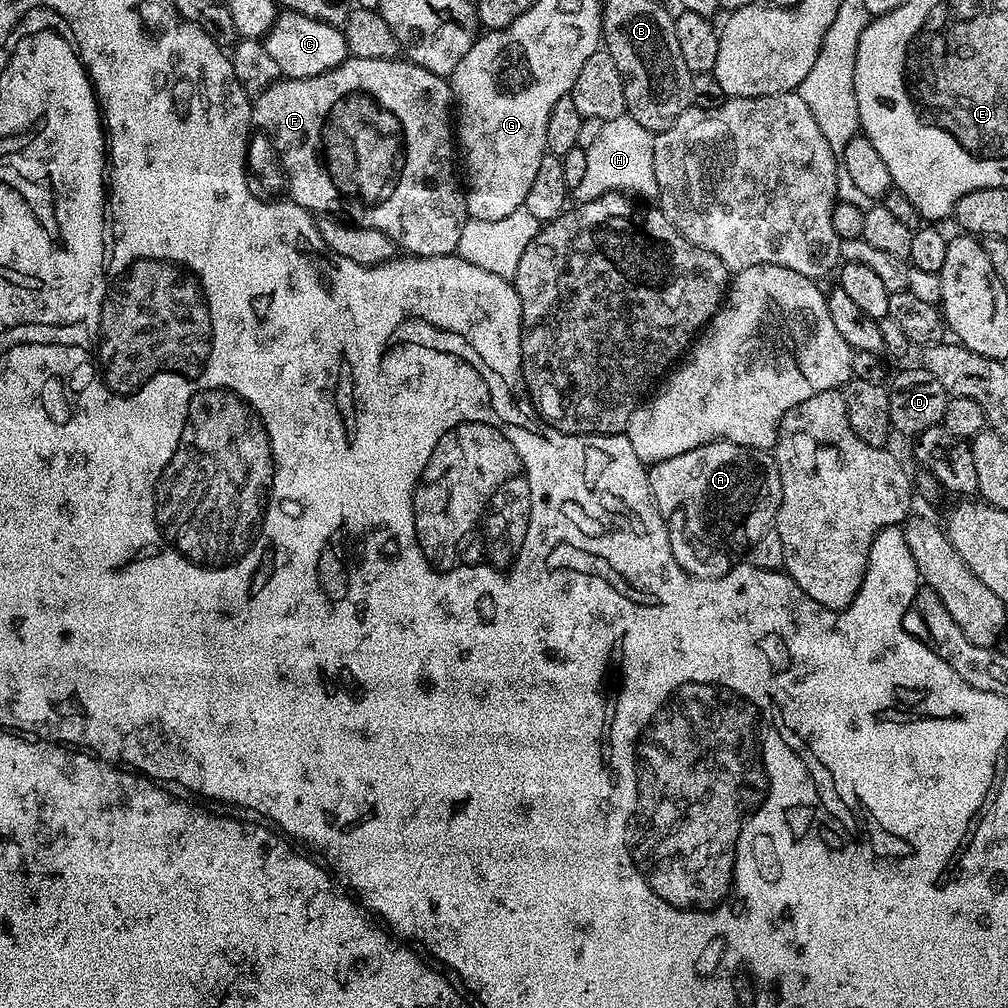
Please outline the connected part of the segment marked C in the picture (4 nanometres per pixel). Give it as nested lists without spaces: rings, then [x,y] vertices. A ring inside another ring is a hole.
[[[281,11],[270,26],[268,35],[263,37],[263,42],[270,58],[278,62],[281,77],[290,80],[314,78],[314,74],[322,74],[349,57],[346,38],[337,25],[318,22],[297,12]]]

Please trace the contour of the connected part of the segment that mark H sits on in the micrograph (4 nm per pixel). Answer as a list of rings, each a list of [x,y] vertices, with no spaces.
[[[627,114],[604,121],[598,138],[586,150],[586,174],[575,188],[574,196],[577,201],[593,200],[607,192],[631,194],[644,202],[658,197],[658,182],[654,178],[654,134]]]

